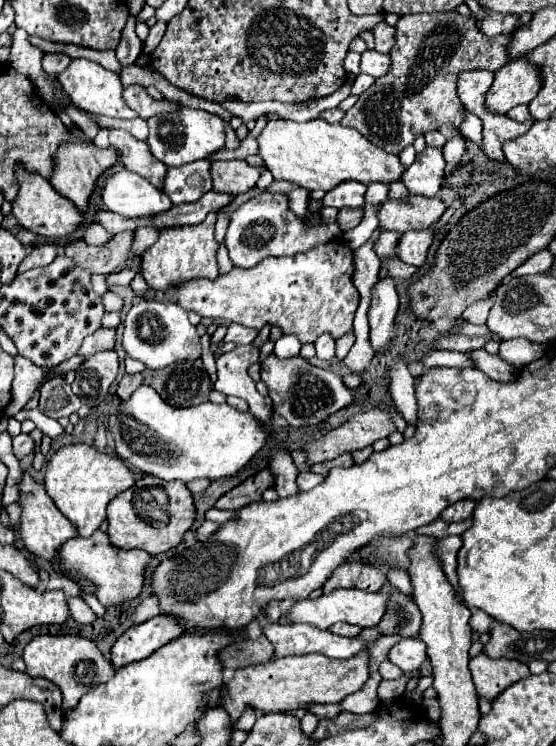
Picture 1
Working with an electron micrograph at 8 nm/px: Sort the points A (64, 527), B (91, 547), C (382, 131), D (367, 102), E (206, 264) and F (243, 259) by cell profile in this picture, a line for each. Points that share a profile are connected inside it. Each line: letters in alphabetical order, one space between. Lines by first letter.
A
B
C D
E
F

